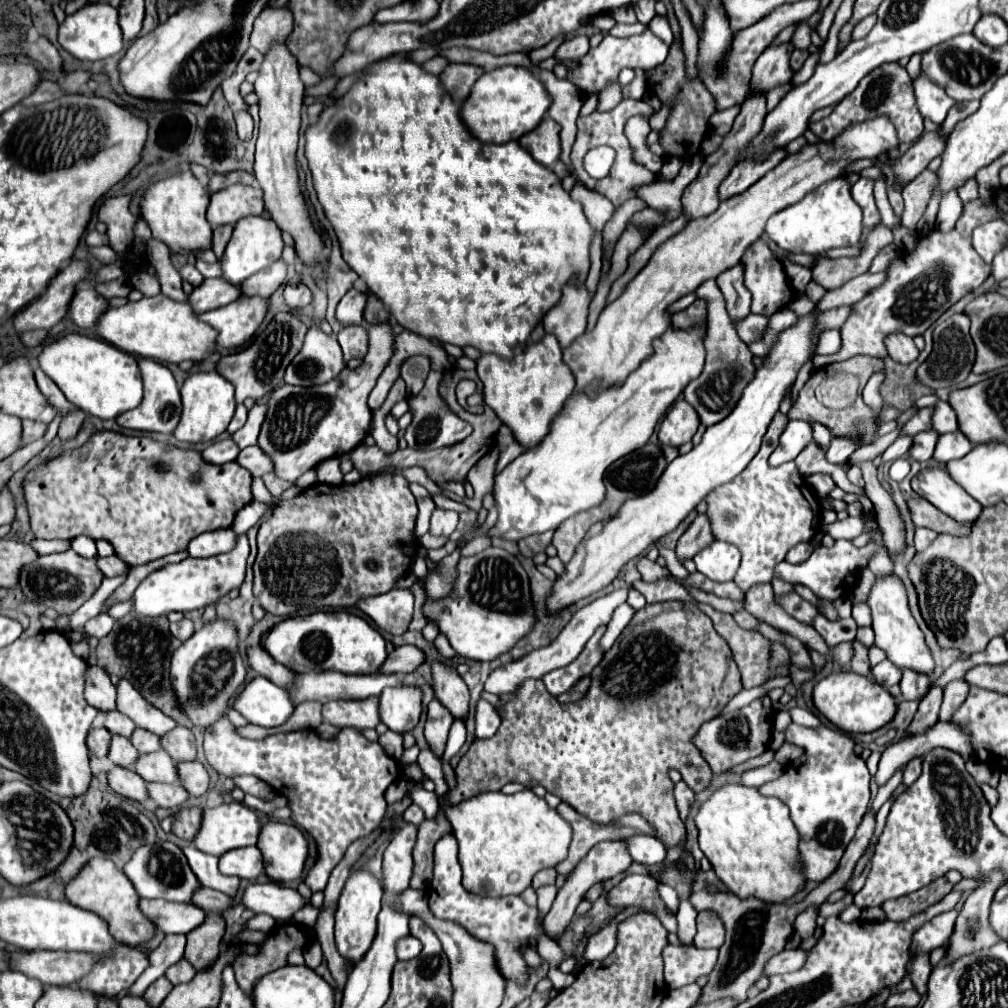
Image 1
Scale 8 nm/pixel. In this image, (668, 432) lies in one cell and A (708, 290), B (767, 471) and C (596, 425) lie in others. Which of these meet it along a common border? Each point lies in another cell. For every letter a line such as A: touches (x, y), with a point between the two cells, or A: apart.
A: touches (693, 408)
B: apart
C: touches (666, 411)

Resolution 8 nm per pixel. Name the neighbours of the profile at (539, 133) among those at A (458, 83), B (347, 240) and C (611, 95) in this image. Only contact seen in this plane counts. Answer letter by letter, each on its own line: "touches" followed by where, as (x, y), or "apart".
A: apart
B: touches (532, 157)
C: apart

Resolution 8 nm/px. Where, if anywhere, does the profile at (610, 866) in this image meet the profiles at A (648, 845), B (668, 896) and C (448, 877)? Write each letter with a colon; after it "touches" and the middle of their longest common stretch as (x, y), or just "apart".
A: touches (628, 852)
B: apart
C: touches (545, 928)

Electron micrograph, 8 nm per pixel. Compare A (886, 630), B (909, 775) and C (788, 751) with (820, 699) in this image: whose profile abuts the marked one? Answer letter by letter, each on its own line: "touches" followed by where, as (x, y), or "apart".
A: apart
B: apart
C: apart

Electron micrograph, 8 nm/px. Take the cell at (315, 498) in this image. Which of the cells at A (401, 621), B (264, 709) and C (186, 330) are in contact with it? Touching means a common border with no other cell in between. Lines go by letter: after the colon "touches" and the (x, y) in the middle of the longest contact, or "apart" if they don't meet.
A: touches (373, 595)
B: apart
C: apart

